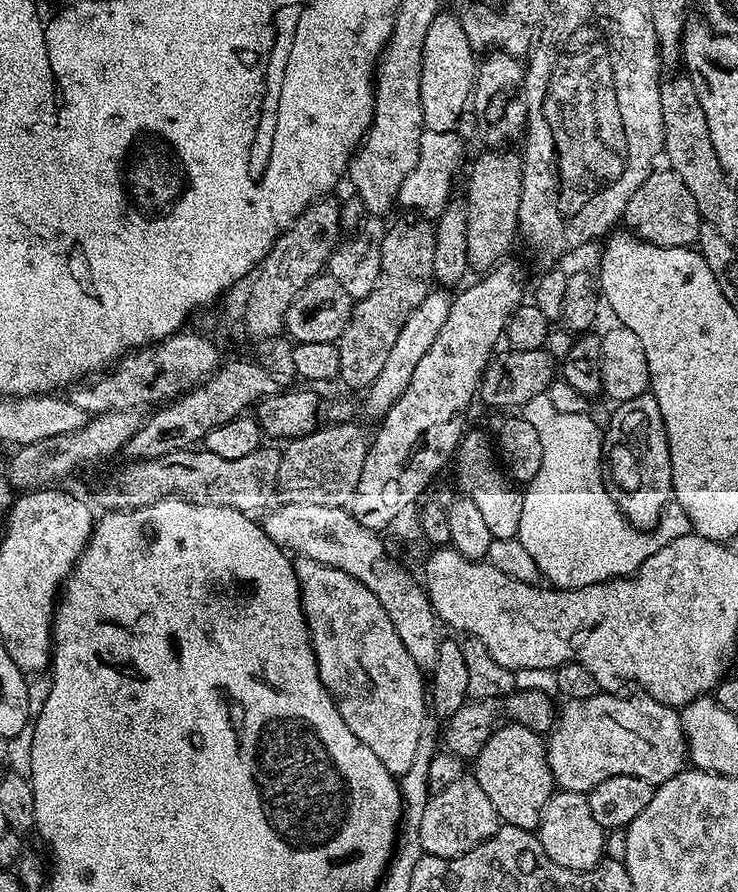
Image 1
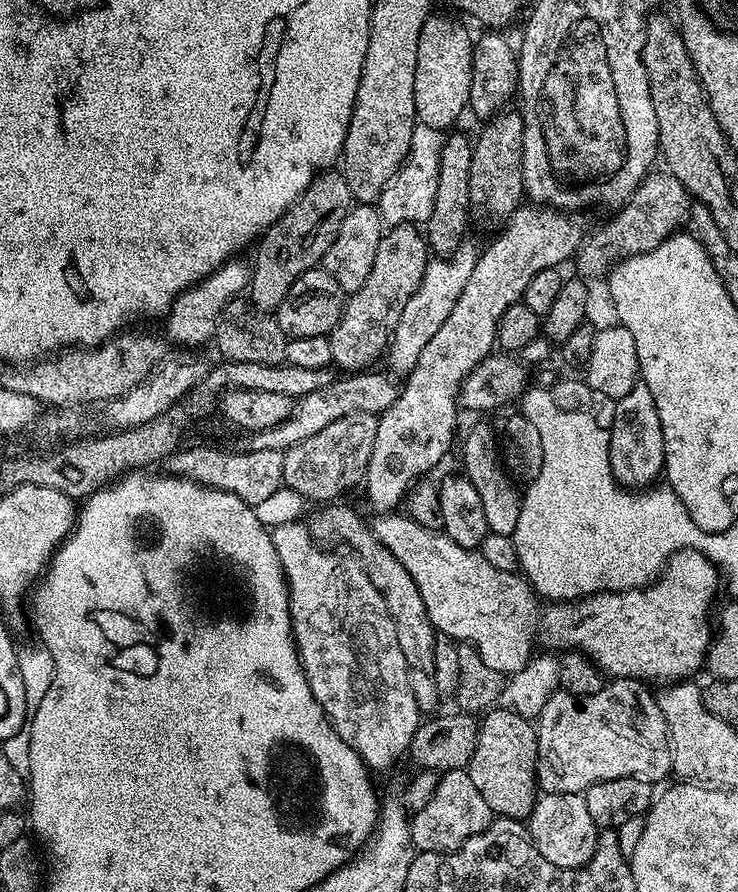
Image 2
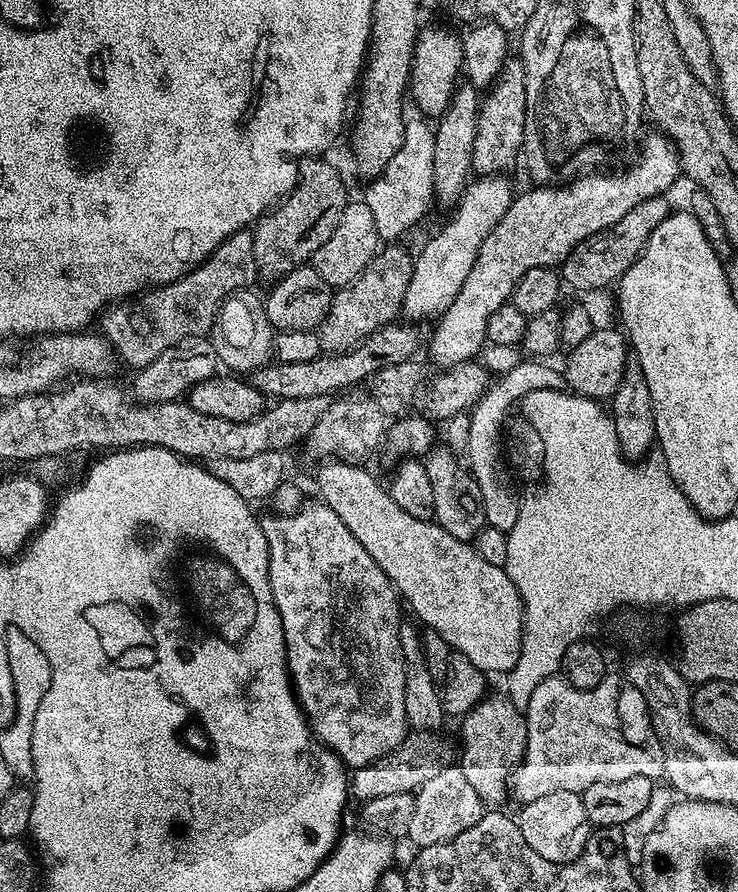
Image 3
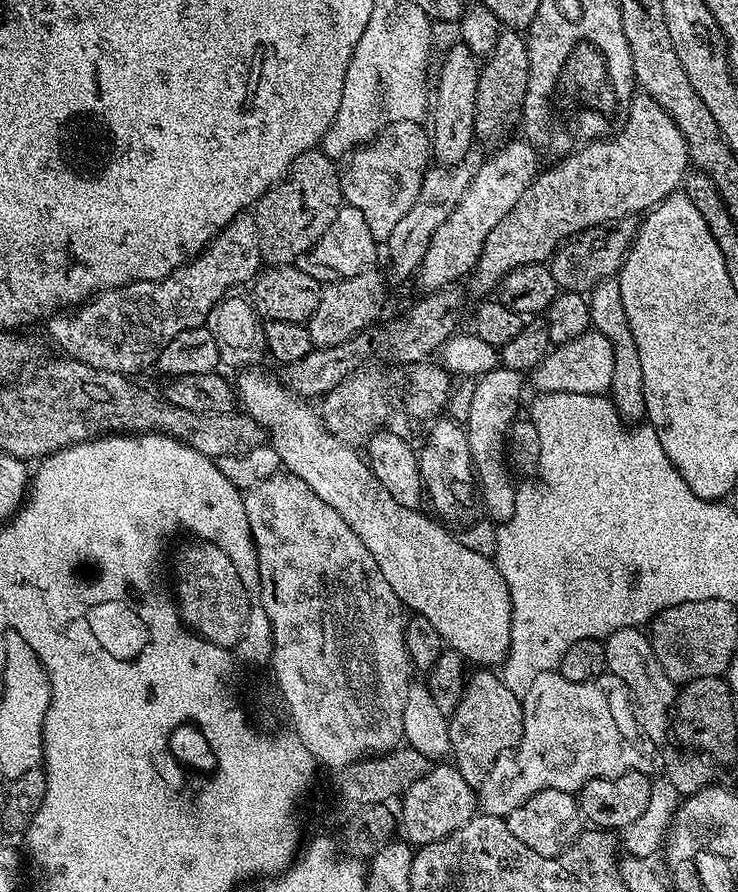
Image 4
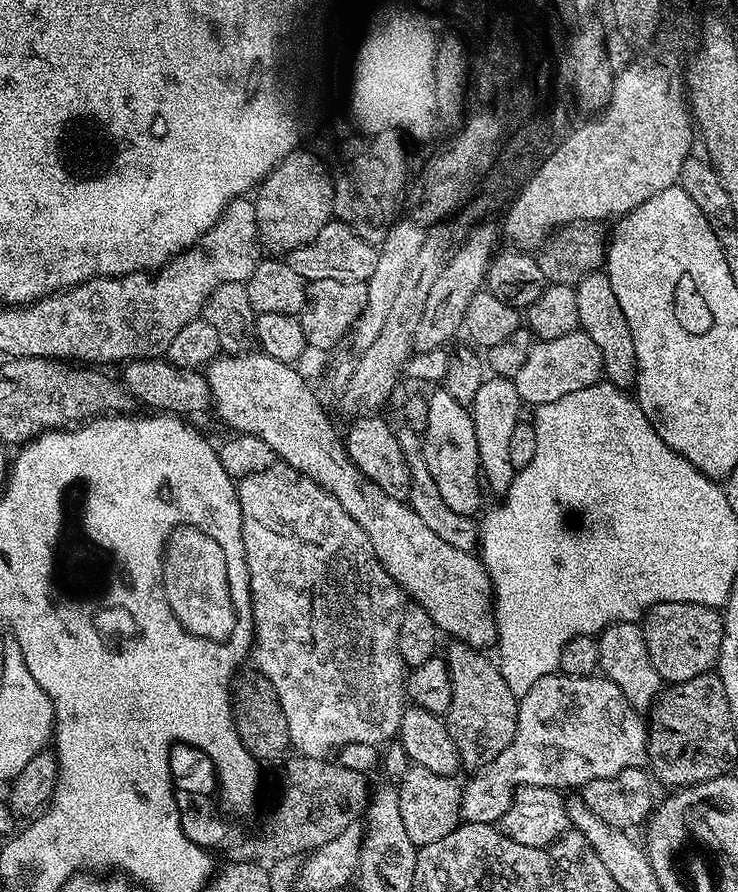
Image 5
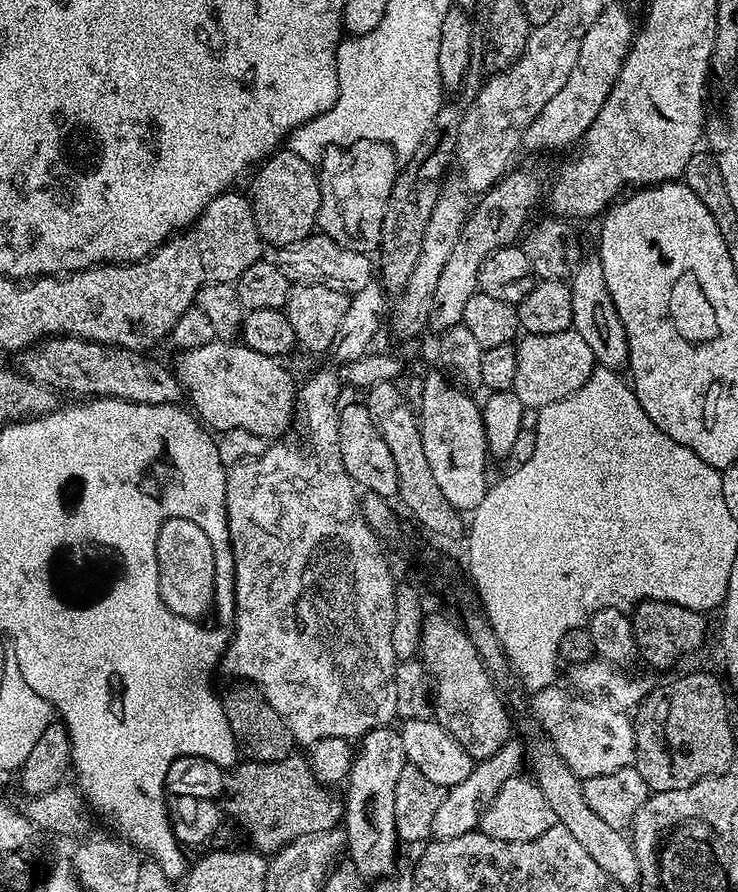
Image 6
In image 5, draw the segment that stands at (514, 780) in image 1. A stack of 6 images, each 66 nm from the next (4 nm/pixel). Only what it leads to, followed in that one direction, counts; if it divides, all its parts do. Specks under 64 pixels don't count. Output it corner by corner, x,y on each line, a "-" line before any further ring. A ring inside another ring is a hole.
452,642
449,645
446,659
452,679
452,697
446,713
448,733
454,738
461,765
465,769
479,770
510,746
518,726
520,706
493,657
491,660
488,654
469,644

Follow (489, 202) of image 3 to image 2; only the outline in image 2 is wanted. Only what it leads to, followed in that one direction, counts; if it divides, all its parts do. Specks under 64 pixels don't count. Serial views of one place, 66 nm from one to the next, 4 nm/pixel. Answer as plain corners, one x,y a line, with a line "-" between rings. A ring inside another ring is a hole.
463,240
448,257
429,259
422,282
419,283
418,290
411,296
410,301
406,302
388,346
386,366
393,375
404,378
414,370
423,347
434,337
435,331
442,326
442,323
446,322
447,315
458,302
458,297
462,294
462,289
477,264
479,253
478,246
476,248
470,240

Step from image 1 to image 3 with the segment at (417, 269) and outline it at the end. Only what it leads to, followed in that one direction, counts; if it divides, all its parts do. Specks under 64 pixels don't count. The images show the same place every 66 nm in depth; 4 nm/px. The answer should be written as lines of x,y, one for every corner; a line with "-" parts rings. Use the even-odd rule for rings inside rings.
392,242
381,247
364,273
353,284
347,284
333,295
330,310
318,329
320,346
325,353
348,352
401,315
403,299
410,285
414,256
400,246

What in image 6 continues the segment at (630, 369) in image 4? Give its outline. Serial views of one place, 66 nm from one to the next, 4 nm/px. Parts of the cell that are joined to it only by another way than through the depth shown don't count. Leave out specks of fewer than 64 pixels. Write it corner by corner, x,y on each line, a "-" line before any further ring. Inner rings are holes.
585,255
577,264
570,277
570,302
574,302
574,318
572,328
586,341
586,346
594,350
594,358
601,368
609,368
611,372
620,372
628,367
630,346
626,338
626,326
622,326
622,318
618,318
618,310
614,306
614,298
610,298
610,289
606,286
606,274
602,274
602,262
599,255

